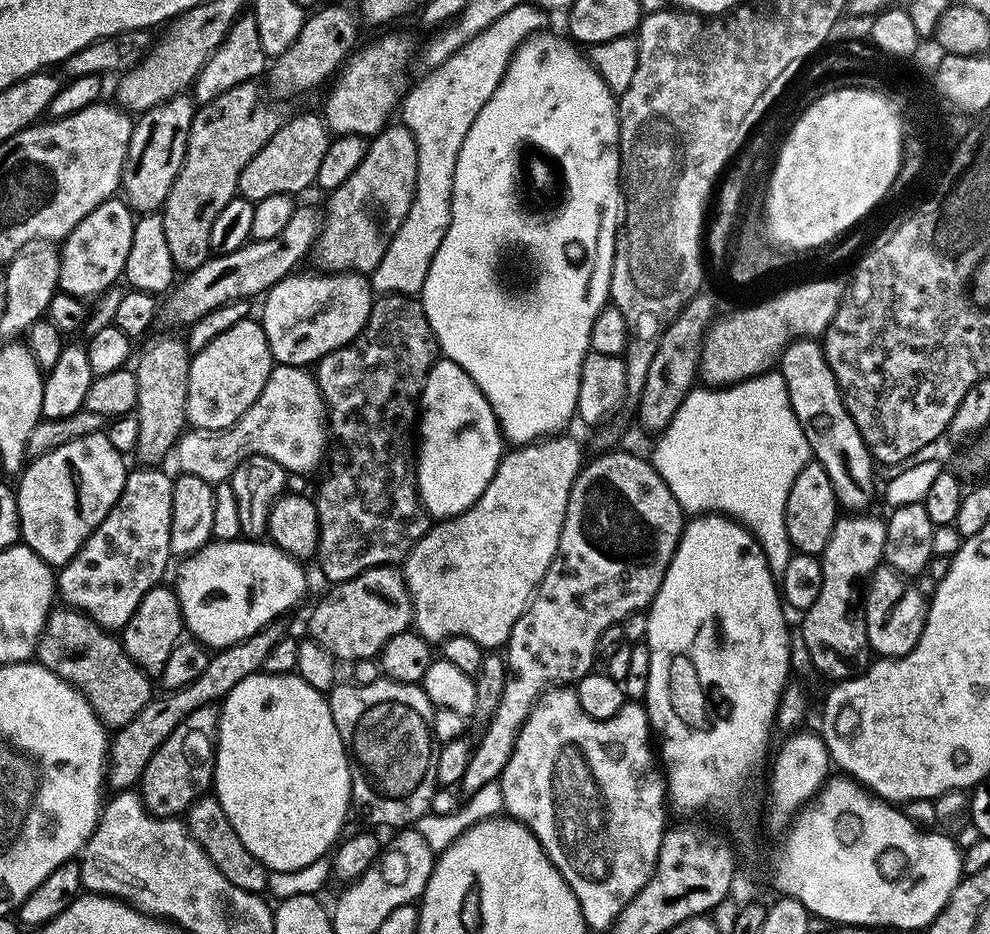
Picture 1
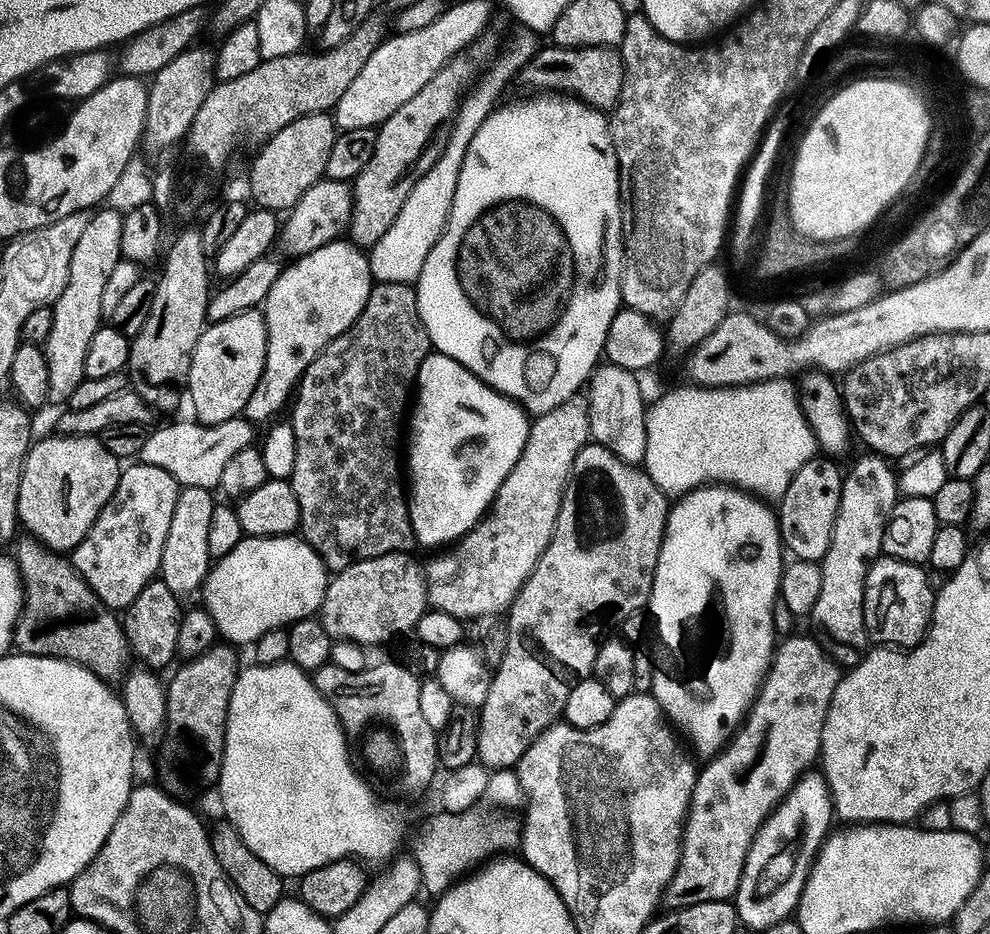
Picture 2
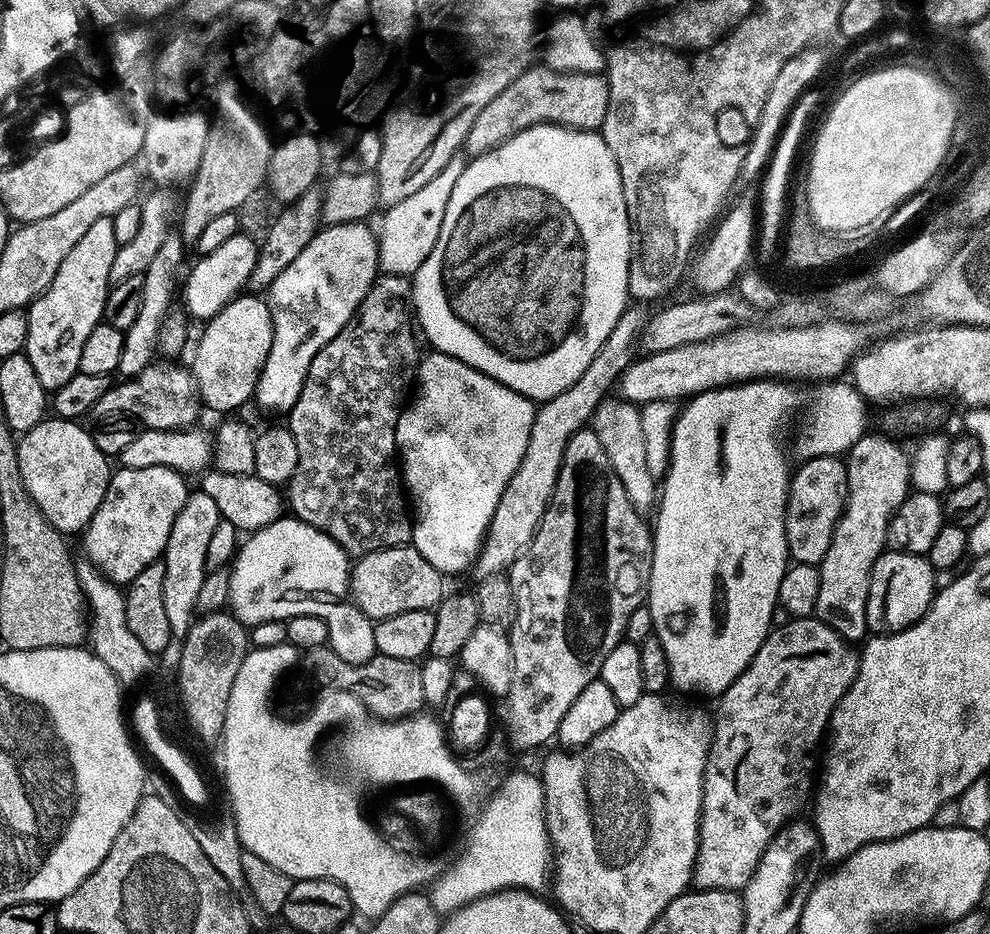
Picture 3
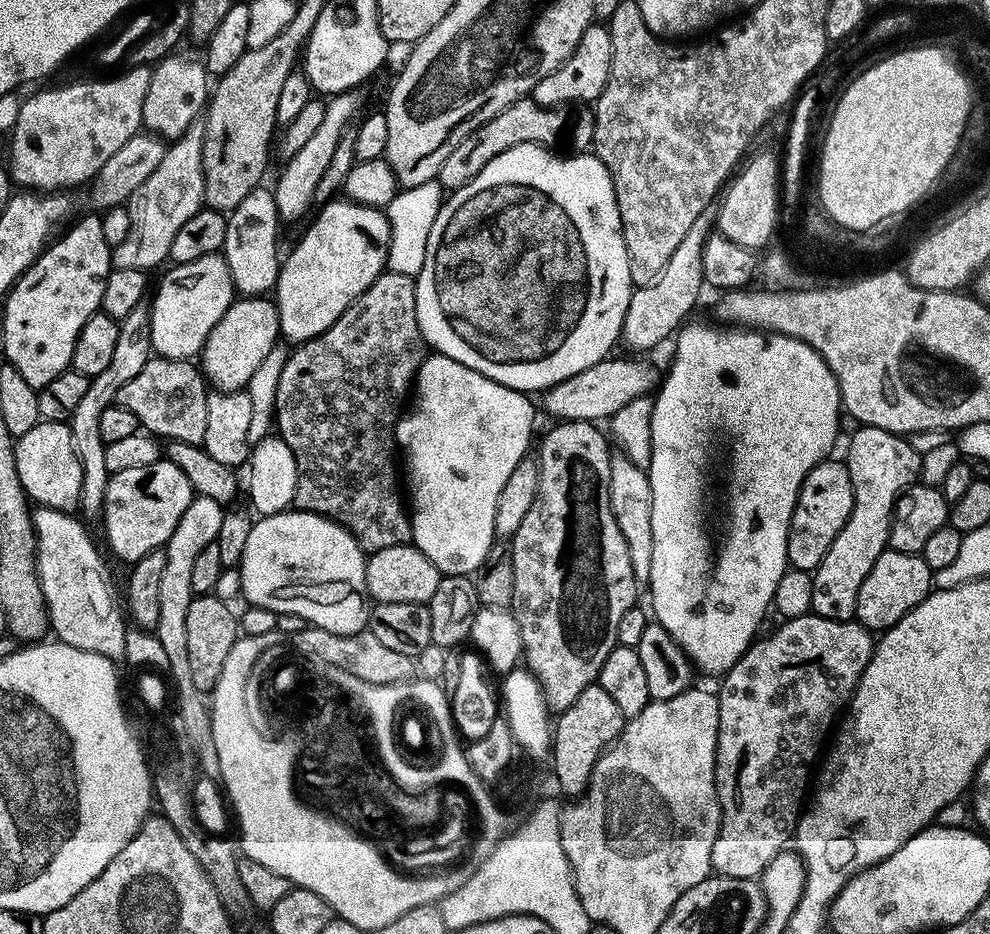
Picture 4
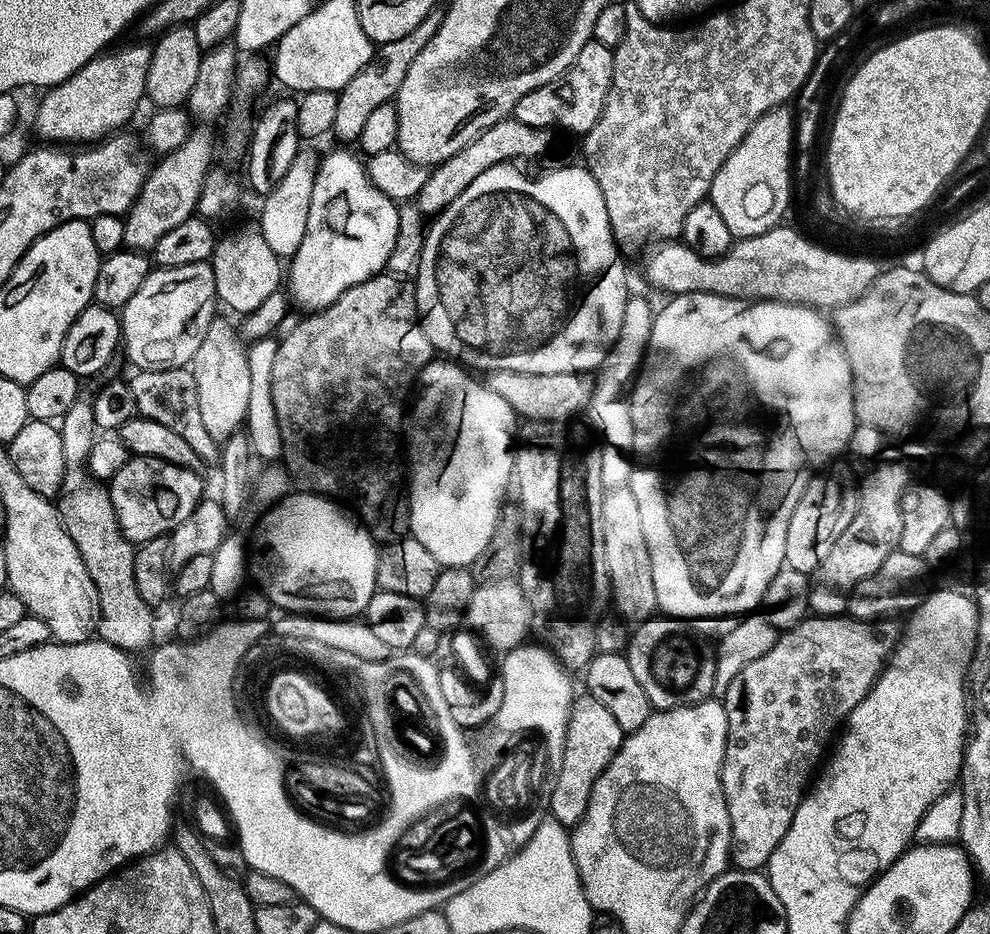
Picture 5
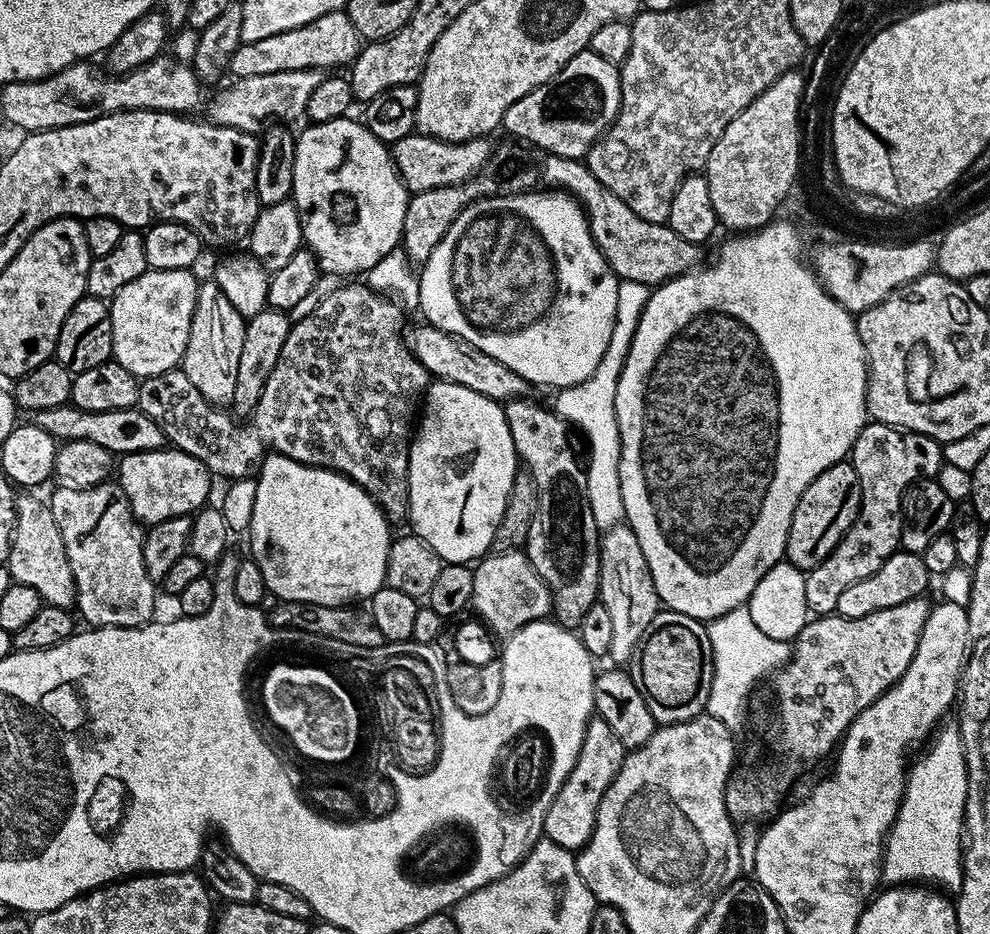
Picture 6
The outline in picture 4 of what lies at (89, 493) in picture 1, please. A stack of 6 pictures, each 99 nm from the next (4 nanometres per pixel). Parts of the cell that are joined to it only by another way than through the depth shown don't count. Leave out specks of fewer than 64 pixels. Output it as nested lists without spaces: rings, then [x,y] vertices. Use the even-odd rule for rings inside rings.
[[[46,420],[36,424],[34,430],[19,437],[16,440],[16,465],[18,478],[22,478],[22,486],[29,501],[66,513],[71,513],[77,507],[82,466],[74,450],[71,427],[67,423]]]

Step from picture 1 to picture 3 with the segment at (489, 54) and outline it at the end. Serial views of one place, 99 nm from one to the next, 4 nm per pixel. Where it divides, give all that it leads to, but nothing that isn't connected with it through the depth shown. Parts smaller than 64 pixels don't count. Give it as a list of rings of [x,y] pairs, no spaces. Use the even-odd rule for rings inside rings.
[[[454,158],[426,186],[414,190],[410,198],[402,198],[383,214],[384,221],[378,227],[378,268],[389,276],[411,277],[426,262],[430,250],[434,250],[434,242],[438,242],[438,230],[442,230],[442,218],[446,218],[446,205],[450,203],[450,194],[454,190],[454,182],[462,174],[465,161]]]

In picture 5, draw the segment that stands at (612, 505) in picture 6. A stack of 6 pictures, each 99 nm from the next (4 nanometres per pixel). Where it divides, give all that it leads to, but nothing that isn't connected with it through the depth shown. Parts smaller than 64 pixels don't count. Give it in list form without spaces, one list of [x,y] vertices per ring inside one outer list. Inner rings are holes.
[[[629,295],[626,314],[622,314],[622,330],[618,330],[618,338],[594,376],[592,403],[586,409],[586,416],[592,419],[591,427],[596,427],[604,435],[605,442],[612,447],[605,447],[602,451],[602,482],[605,486],[627,485],[632,475],[634,460],[630,453],[634,442],[634,426],[630,422],[630,406],[626,393],[640,365],[644,363],[653,319],[654,307],[652,308],[651,302],[644,296]]]

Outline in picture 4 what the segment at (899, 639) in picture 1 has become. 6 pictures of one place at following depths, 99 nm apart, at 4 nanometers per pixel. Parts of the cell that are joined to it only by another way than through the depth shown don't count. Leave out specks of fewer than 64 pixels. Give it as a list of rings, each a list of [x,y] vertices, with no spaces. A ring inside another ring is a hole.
[[[886,550],[878,562],[874,562],[870,574],[866,574],[866,582],[862,582],[862,590],[858,592],[855,619],[869,630],[894,627],[904,615],[910,614],[923,603],[934,588],[934,569],[924,560],[923,555],[908,550],[892,551]]]

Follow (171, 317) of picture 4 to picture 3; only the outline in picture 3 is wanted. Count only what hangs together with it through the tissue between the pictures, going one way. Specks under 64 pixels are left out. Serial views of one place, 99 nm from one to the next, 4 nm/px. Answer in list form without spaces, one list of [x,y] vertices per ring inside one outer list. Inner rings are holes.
[[[237,234],[226,238],[226,242],[222,242],[222,246],[218,246],[218,250],[200,256],[197,264],[189,272],[187,269],[188,281],[185,284],[183,281],[182,284],[185,304],[183,307],[186,309],[187,315],[193,321],[207,322],[220,313],[235,296],[241,295],[242,289],[247,285],[250,274],[254,270],[257,255],[257,241],[254,242],[243,234]]]

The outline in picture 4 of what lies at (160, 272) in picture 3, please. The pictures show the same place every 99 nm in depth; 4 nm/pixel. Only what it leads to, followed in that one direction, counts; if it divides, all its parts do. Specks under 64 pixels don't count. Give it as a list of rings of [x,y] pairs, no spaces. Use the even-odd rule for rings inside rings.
[[[137,310],[129,314],[120,324],[118,342],[114,346],[114,354],[110,358],[110,366],[102,370],[102,374],[91,377],[88,389],[82,394],[78,406],[74,406],[74,414],[70,421],[74,450],[82,466],[82,482],[80,483],[79,511],[84,511],[88,516],[99,517],[104,506],[104,494],[108,485],[110,473],[106,470],[106,445],[102,438],[102,429],[98,427],[102,419],[102,410],[115,401],[118,390],[130,382],[146,366],[150,358],[150,348],[146,343],[149,313]]]

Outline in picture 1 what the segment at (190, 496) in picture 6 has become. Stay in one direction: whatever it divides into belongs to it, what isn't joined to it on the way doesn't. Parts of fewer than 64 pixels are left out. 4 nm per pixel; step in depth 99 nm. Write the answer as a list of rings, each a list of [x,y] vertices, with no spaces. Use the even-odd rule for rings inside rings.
[[[140,466],[129,471],[126,482],[122,486],[122,494],[118,502],[102,518],[102,522],[86,538],[86,542],[74,554],[69,564],[63,565],[56,576],[58,596],[67,607],[75,608],[77,612],[85,612],[98,626],[109,630],[122,630],[126,622],[138,610],[138,602],[150,589],[157,587],[168,568],[168,560],[173,559],[170,550],[170,518],[172,517],[172,481],[171,475],[160,472],[156,466]]]

